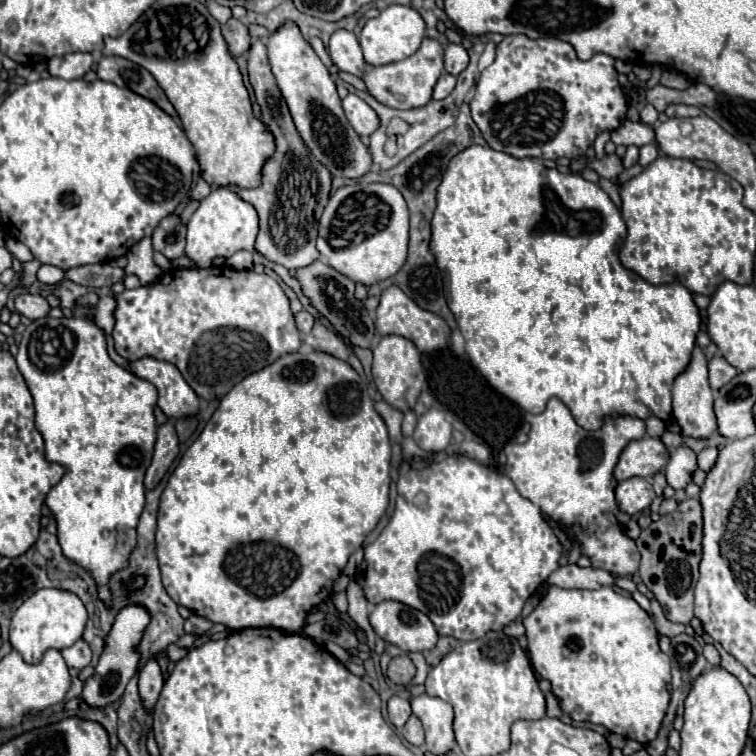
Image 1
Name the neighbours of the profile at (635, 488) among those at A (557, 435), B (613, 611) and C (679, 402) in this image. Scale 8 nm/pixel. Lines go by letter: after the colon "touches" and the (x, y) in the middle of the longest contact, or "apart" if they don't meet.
A: touches (616, 500)
B: apart
C: apart

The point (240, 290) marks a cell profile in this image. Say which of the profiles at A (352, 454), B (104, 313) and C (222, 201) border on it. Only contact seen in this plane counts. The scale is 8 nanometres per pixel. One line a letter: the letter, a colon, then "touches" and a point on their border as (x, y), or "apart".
A: touches (257, 371)
B: touches (112, 313)
C: touches (205, 267)

